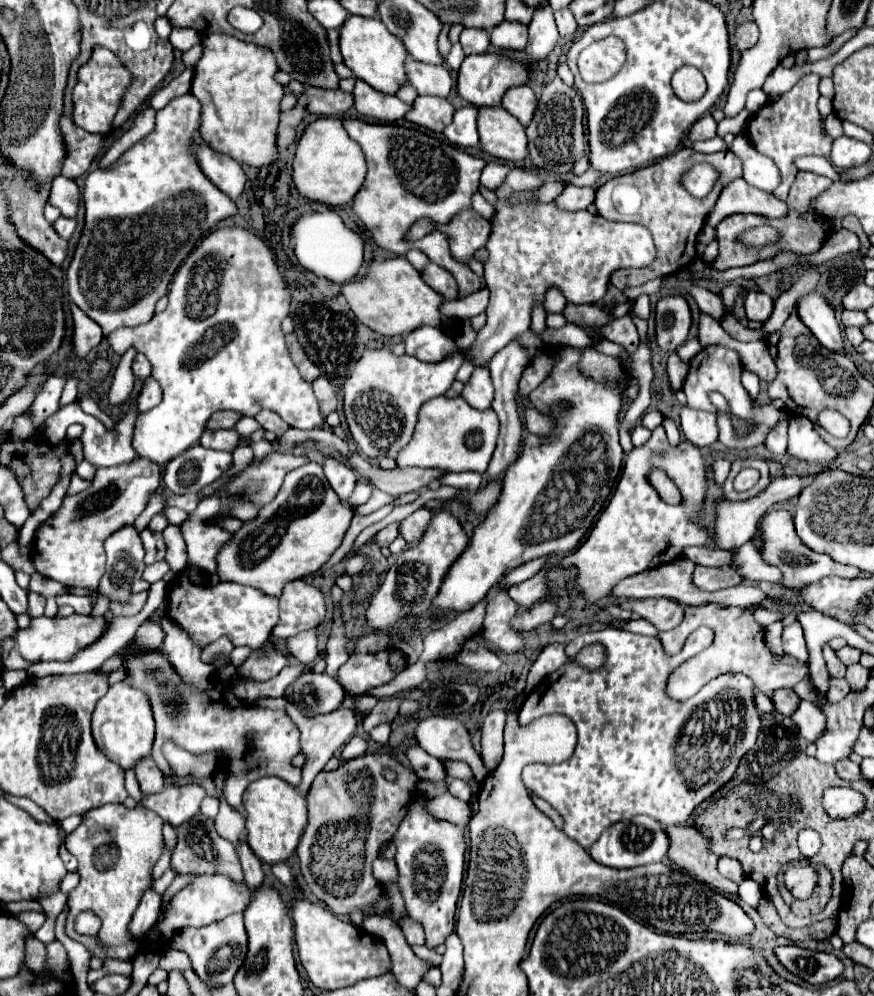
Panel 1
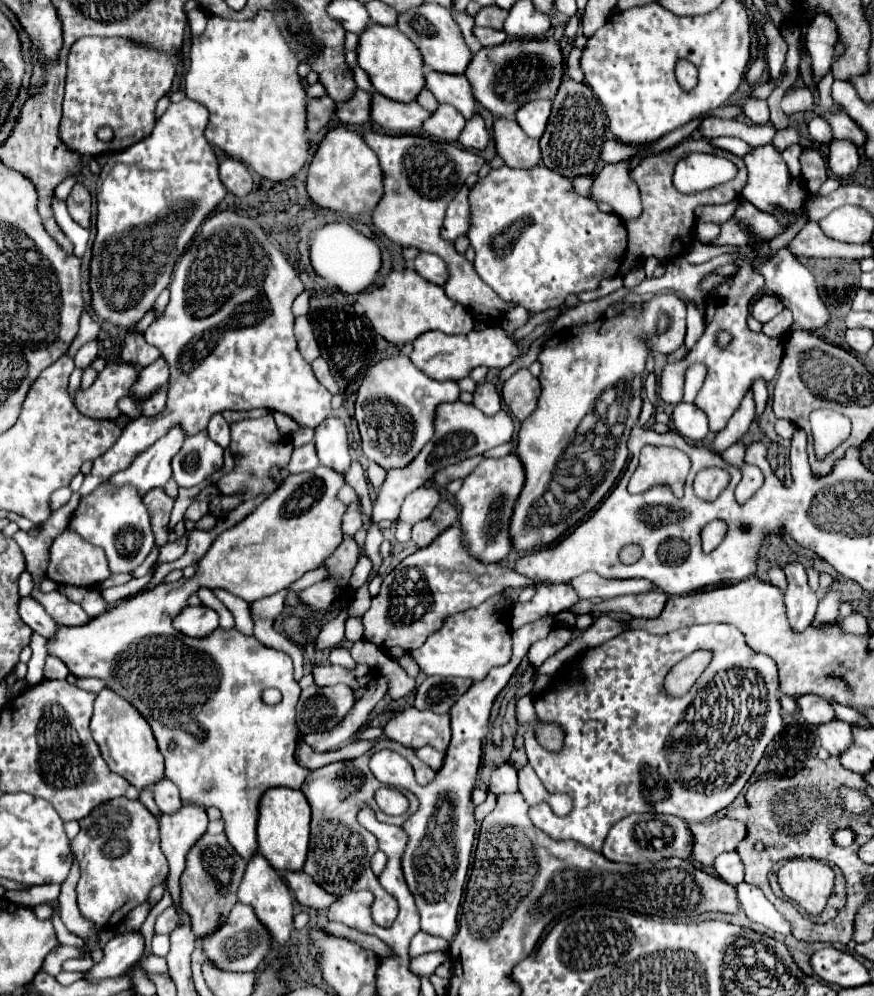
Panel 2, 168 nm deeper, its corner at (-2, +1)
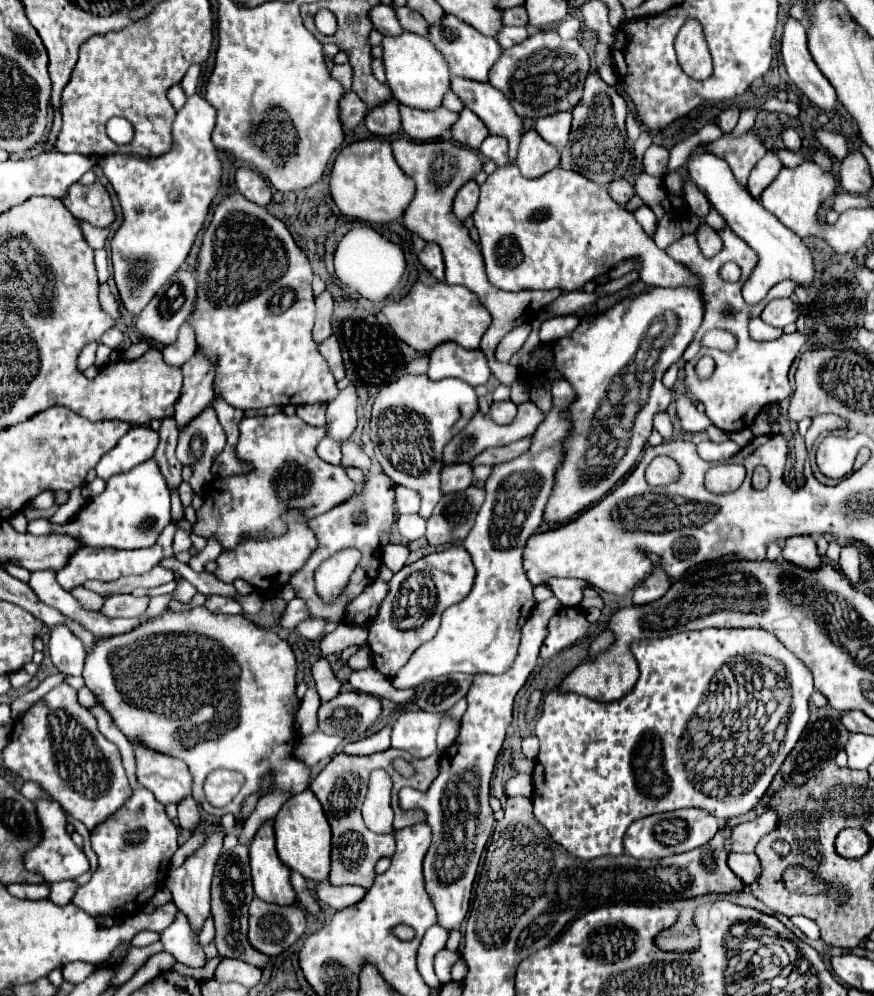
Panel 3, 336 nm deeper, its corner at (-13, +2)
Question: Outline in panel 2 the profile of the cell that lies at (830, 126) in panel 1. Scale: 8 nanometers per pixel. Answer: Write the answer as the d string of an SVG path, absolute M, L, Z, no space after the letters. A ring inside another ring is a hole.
M814 117L810 123L808 123L808 131L810 131L810 137L818 143L830 143L834 139L832 135L832 129L830 129L830 123L822 117Z

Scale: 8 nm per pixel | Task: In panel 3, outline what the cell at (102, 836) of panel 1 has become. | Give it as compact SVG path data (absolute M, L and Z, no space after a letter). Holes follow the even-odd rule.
M137 788L129 804L125 804L113 820L91 830L91 848L99 864L91 880L77 890L73 904L91 916L111 916L117 920L141 912L165 880L167 864L179 848L177 834L163 804L157 804L147 788Z

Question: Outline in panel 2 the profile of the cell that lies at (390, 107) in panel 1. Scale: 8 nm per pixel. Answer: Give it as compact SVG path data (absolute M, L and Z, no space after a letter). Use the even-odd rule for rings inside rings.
M372 93L370 119L392 133L402 135L402 133L420 129L422 121L426 121L426 117L430 117L430 113L424 111L416 101L402 103L402 101L388 99L380 93Z

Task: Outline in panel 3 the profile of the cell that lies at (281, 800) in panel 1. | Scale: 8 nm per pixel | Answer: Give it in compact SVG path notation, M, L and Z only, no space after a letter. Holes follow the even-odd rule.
M311 790L293 794L279 814L275 816L275 838L279 858L289 870L299 872L303 878L313 882L327 882L331 870L331 828L323 814L319 800Z

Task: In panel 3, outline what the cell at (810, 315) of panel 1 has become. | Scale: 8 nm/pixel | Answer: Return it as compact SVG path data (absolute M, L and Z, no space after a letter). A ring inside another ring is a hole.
M701 144L691 150L685 168L687 168L693 184L707 196L709 204L725 218L727 226L759 254L759 264L753 270L751 278L743 286L743 296L745 296L747 304L757 304L761 298L765 298L767 290L773 284L777 284L785 278L789 278L795 284L801 284L805 288L811 286L811 282L815 278L815 266L813 266L813 256L811 256L809 248L805 246L805 242L795 232L791 232L787 226L783 226L777 216L773 216L769 210L765 210L761 206L761 202L755 200L749 194L749 190L735 180L729 164L723 158L707 152Z

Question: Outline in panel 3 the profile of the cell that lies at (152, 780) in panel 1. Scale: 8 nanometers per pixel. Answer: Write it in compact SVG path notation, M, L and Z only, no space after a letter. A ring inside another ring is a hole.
M189 798L189 800L183 800L177 808L179 808L179 826L185 832L193 832L199 826L199 822L201 822L199 804L193 798Z

